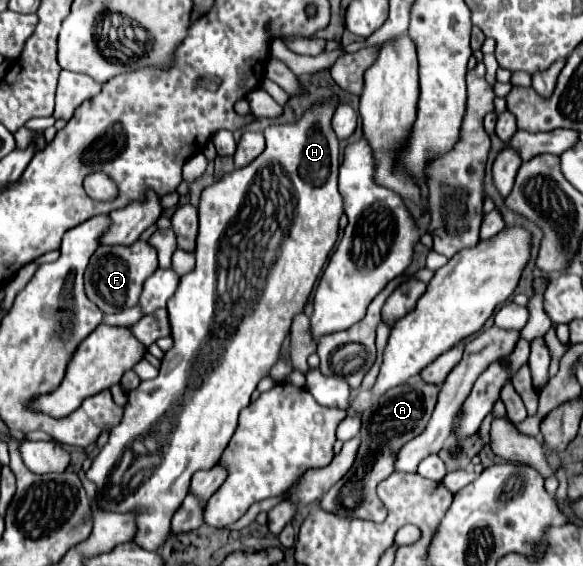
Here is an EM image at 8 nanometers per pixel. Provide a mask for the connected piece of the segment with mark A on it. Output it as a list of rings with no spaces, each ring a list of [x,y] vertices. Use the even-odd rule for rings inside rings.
[[[415,377],[413,381],[389,389],[385,395],[373,399],[371,407],[363,411],[363,425],[361,425],[361,451],[357,453],[353,471],[341,479],[341,483],[335,483],[319,501],[319,507],[327,513],[339,515],[339,517],[357,517],[357,519],[369,519],[369,521],[381,521],[385,519],[385,507],[379,503],[375,487],[389,477],[395,467],[393,459],[403,443],[417,437],[425,423],[429,423],[433,407],[437,403],[439,385],[425,383],[421,377]]]

